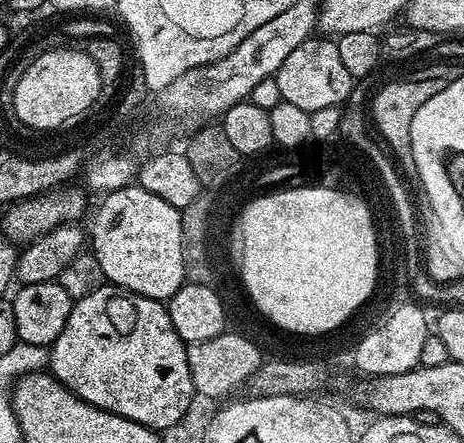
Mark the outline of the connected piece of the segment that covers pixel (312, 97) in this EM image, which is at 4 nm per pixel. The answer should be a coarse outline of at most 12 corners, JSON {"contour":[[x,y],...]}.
{"contour":[[329,38],[279,66],[282,100],[309,113],[344,105],[355,78]]}

